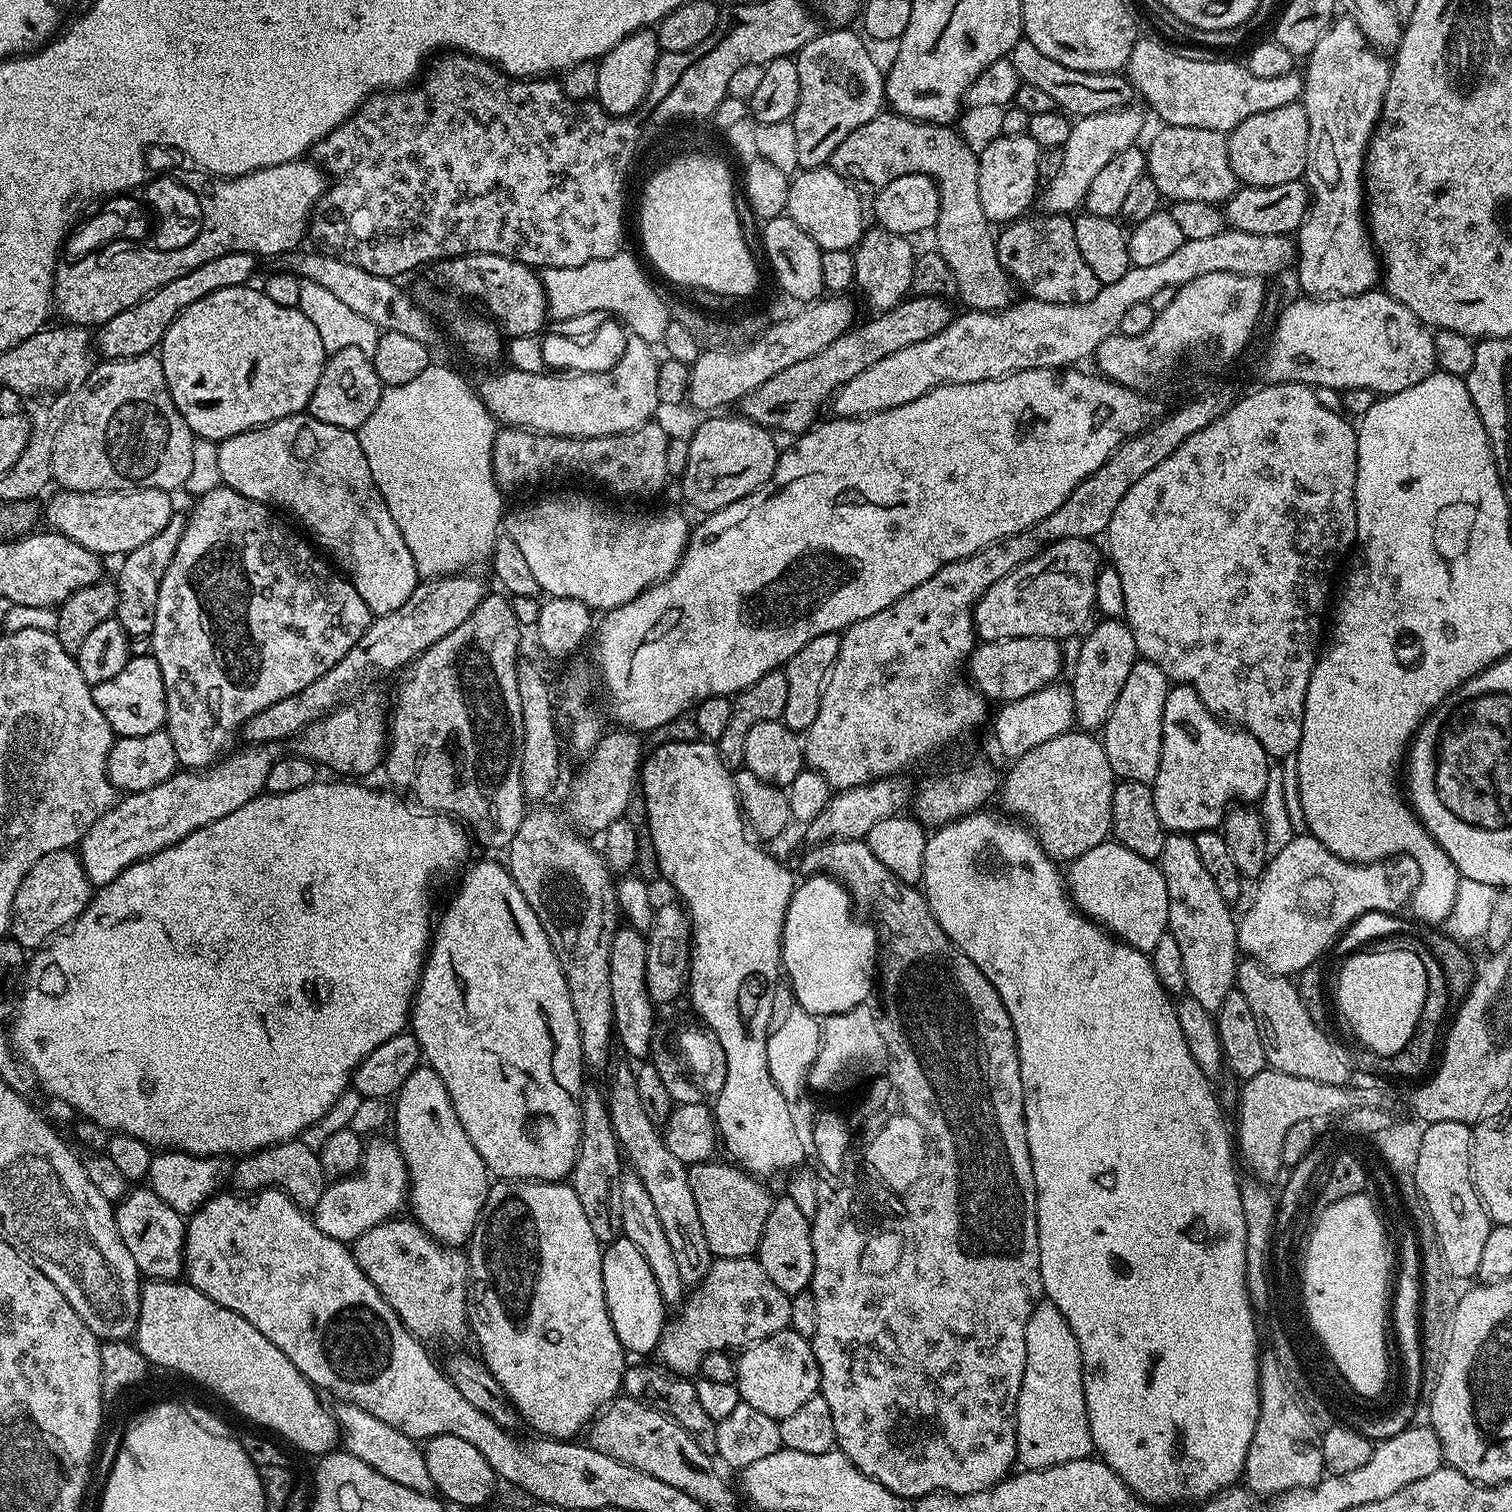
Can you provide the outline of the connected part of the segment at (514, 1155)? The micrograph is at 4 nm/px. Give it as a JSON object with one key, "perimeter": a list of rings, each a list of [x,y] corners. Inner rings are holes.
{"perimeter":[[[480,860],[477,864],[471,864],[463,869],[465,872],[460,880],[460,889],[453,894],[452,901],[445,906],[440,920],[438,916],[435,921],[424,969],[420,972],[420,983],[417,984],[416,995],[412,998],[410,1032],[418,1042],[420,1055],[426,1061],[427,1067],[432,1068],[438,1074],[438,1078],[442,1078],[450,1094],[450,1102],[458,1114],[458,1122],[462,1122],[462,1130],[466,1130],[466,1138],[470,1138],[474,1150],[478,1150],[482,1162],[488,1167],[491,1175],[501,1181],[560,1182],[571,1177],[580,1141],[580,1092],[586,1083],[584,1077],[586,1065],[578,1034],[578,1018],[574,1018],[574,1006],[570,1006],[566,978],[550,946],[550,938],[546,938],[546,930],[542,930],[542,922],[538,922],[538,914],[534,914],[534,910],[530,910],[530,902],[522,898],[522,890],[518,890],[507,867],[503,863],[495,864],[492,860]]]}

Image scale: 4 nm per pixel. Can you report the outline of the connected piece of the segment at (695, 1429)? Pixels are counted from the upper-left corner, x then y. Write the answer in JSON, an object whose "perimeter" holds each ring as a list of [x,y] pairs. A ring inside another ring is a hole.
{"perimeter":[[[648,1362],[636,1363],[640,1364],[624,1369],[623,1395],[630,1400],[639,1400],[641,1404],[658,1410],[663,1416],[670,1417],[675,1424],[682,1426],[691,1434],[694,1442],[702,1446],[707,1456],[715,1457],[718,1446],[717,1421],[712,1420],[710,1414],[706,1414],[706,1410],[702,1410],[702,1405],[698,1403],[698,1390],[695,1383],[689,1377],[675,1375],[655,1363],[654,1365],[644,1364]]]}

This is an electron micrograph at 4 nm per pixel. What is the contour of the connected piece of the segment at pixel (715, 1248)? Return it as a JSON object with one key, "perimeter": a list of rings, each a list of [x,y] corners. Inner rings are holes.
{"perimeter":[[[715,1159],[703,1160],[688,1168],[690,1191],[702,1218],[702,1234],[706,1234],[708,1250],[716,1258],[742,1258],[752,1256],[762,1238],[762,1226],[774,1203],[757,1177],[745,1172],[735,1163],[716,1164]]]}

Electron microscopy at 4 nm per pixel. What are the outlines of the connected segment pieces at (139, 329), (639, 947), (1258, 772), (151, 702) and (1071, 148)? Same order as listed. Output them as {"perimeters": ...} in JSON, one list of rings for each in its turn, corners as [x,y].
{"perimeters":[[[[231,252],[190,270],[190,274],[182,274],[182,278],[174,278],[174,282],[166,282],[166,286],[137,299],[134,308],[122,310],[114,314],[114,318],[99,325],[94,336],[95,347],[101,352],[101,357],[109,360],[149,355],[153,350],[159,349],[160,340],[166,334],[166,330],[174,323],[180,312],[186,310],[186,306],[218,290],[245,287],[251,281],[248,279],[256,272],[256,264],[257,257],[250,252]]],[[[631,926],[617,927],[610,942],[610,998],[614,1002],[614,1036],[619,1047],[620,1044],[624,1047],[625,1054],[633,1056],[628,1058],[636,1062],[643,1061],[651,1053],[654,1039],[652,1031],[658,1023],[657,1009],[646,990],[647,945],[645,933]]],[[[1172,684],[1169,687],[1166,694],[1166,706],[1162,706],[1162,750],[1160,751],[1160,765],[1158,766],[1156,779],[1150,785],[1154,810],[1158,814],[1158,818],[1165,830],[1168,832],[1195,834],[1197,832],[1210,832],[1219,829],[1224,823],[1224,817],[1227,816],[1229,808],[1233,807],[1237,802],[1259,801],[1260,795],[1266,790],[1266,778],[1268,777],[1269,767],[1270,757],[1268,751],[1262,746],[1262,742],[1258,742],[1258,738],[1254,738],[1242,728],[1229,726],[1219,716],[1216,716],[1210,710],[1206,710],[1202,698],[1198,698],[1198,694],[1189,684]]],[[[150,654],[129,658],[119,674],[93,687],[92,697],[117,737],[145,736],[165,727],[166,690],[162,686],[162,670],[158,670],[158,662]]],[[[1136,106],[1127,108],[1116,108],[1112,112],[1103,112],[1102,114],[1090,114],[1089,116],[1079,117],[1073,123],[1070,130],[1070,138],[1066,138],[1064,143],[1064,158],[1062,170],[1058,174],[1058,178],[1047,181],[1045,190],[1042,192],[1042,200],[1044,196],[1043,211],[1048,214],[1072,214],[1083,205],[1086,194],[1090,190],[1090,182],[1094,182],[1094,177],[1102,171],[1102,166],[1106,166],[1106,162],[1110,162],[1110,158],[1114,158],[1114,154],[1122,154],[1122,150],[1133,147],[1137,143],[1136,140],[1140,136],[1140,131],[1144,128],[1144,116],[1136,109]]]]}

